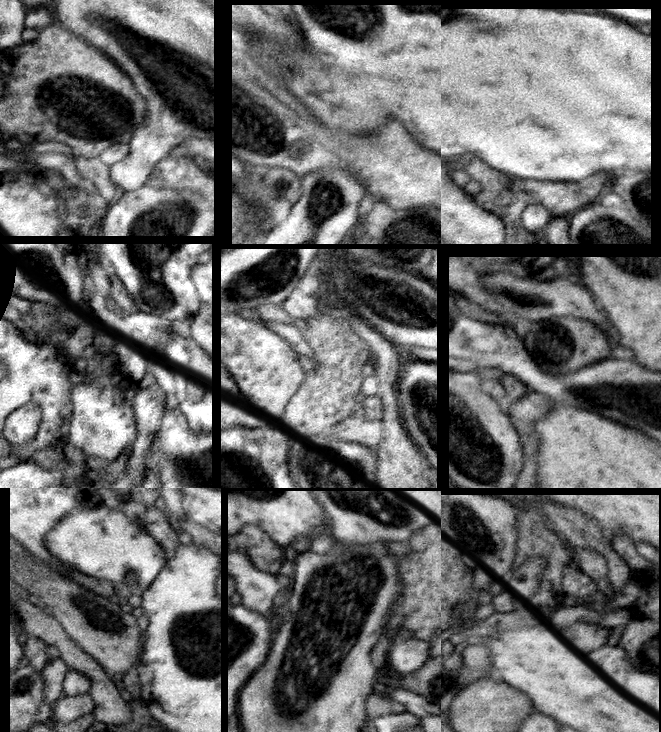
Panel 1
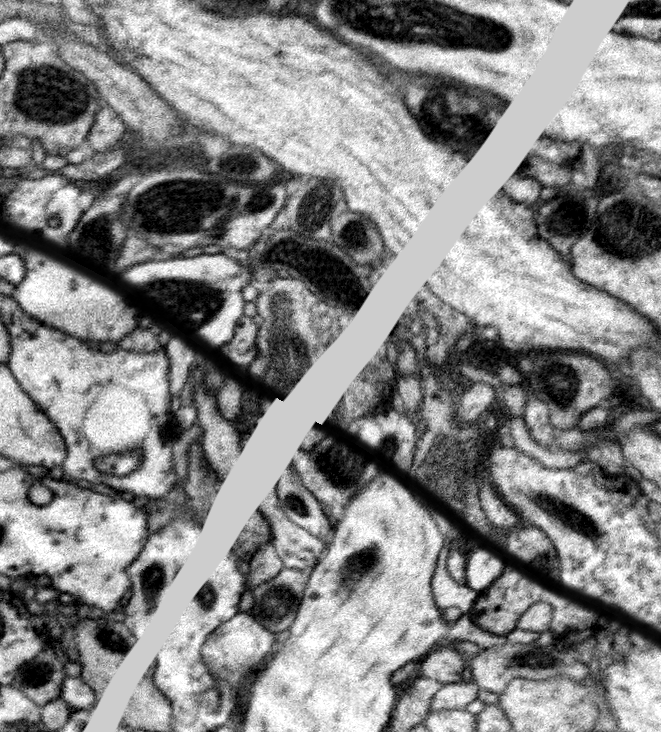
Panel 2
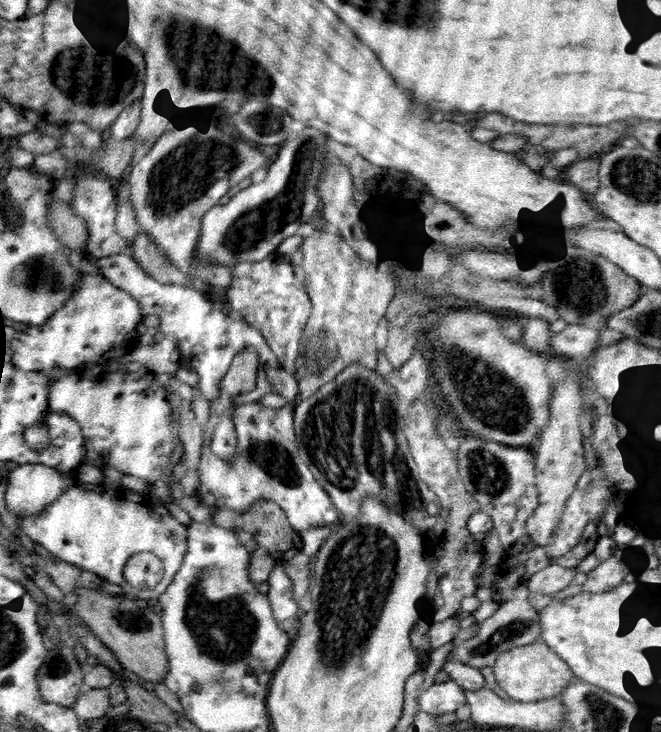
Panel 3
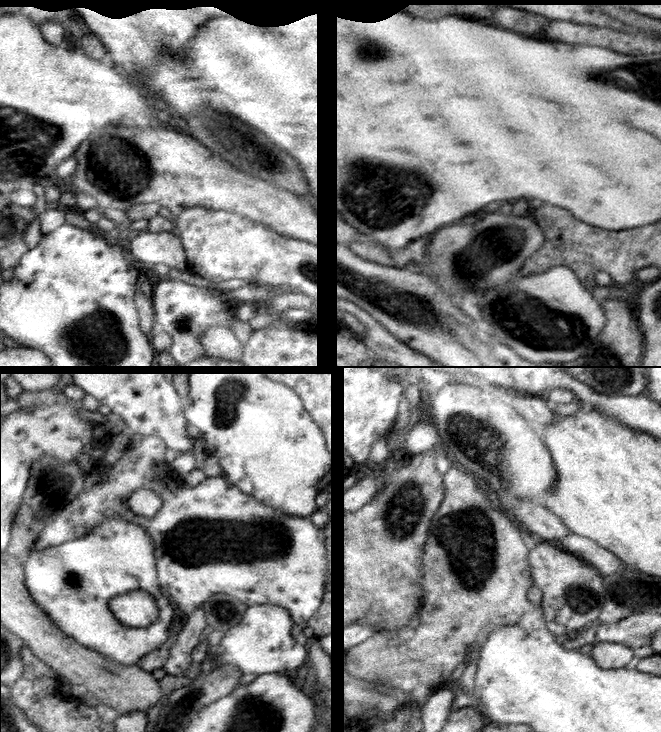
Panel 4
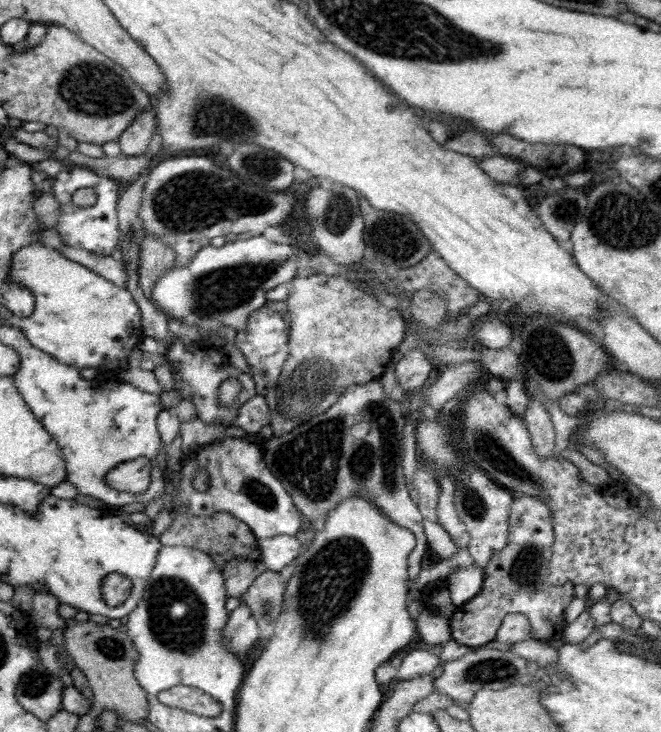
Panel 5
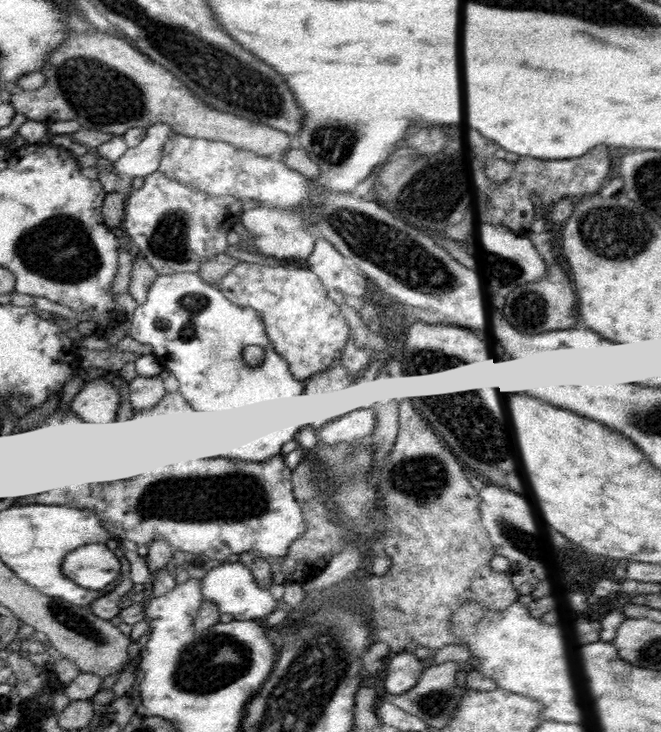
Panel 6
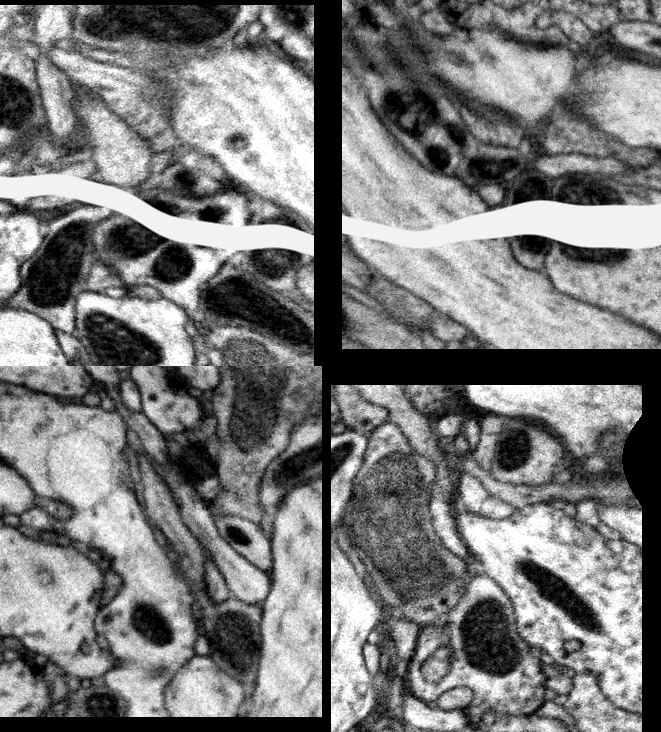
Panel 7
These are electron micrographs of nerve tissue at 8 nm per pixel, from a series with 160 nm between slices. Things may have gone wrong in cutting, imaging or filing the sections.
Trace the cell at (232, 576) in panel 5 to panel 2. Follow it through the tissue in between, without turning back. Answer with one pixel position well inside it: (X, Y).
(265, 565)

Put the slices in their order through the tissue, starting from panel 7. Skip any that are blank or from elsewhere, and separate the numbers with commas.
7, 2, 5, 3, 1, 6, 4

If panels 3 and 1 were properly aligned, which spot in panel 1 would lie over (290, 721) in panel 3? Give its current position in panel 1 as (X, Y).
(257, 731)

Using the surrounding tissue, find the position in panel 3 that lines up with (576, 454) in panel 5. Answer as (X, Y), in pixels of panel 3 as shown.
(605, 403)

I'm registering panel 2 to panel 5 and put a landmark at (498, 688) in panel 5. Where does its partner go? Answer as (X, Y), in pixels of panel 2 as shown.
(521, 677)

